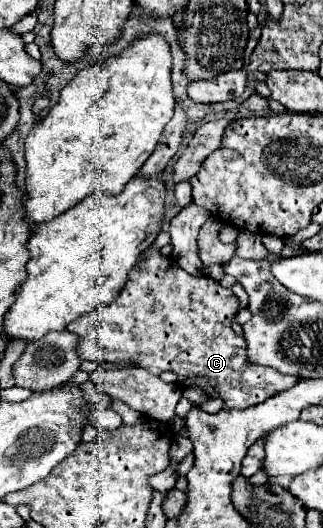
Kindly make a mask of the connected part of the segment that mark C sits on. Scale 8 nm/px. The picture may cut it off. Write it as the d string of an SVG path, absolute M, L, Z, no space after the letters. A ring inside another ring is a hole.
M148 249L146 257L146 261L130 271L126 287L118 293L114 303L98 311L90 311L90 315L80 315L74 323L70 323L70 327L66 327L68 331L80 335L78 353L82 355L82 359L90 359L96 363L134 361L154 375L162 371L174 371L178 375L180 387L200 387L210 397L224 399L228 409L246 409L258 405L272 395L294 387L294 383L300 381L300 377L246 363L246 341L232 331L232 317L240 307L240 301L232 293L232 289L224 289L218 281L206 275L188 275L176 261L172 261L170 257L162 257L158 249Z

